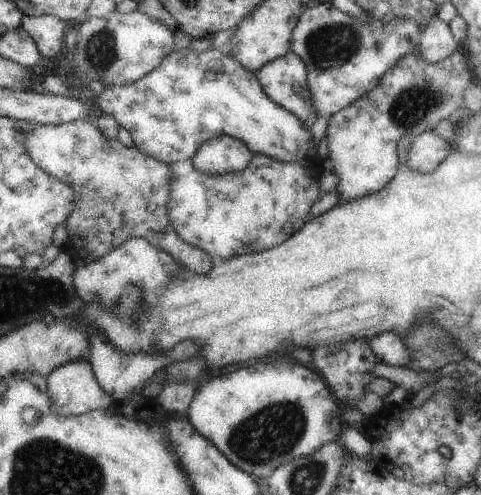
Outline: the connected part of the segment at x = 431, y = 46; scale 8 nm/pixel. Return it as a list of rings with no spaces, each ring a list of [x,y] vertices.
[[[438,16],[422,26],[417,49],[426,62],[437,63],[460,48],[461,44],[454,38],[449,24]]]

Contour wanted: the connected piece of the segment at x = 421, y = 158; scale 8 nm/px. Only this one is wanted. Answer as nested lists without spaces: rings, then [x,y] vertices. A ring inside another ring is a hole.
[[[432,131],[416,136],[410,145],[405,168],[432,172],[453,150],[452,144]]]

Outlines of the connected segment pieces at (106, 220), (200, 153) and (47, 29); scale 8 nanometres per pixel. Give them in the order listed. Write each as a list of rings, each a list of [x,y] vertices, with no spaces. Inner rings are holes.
[[[77,118],[59,125],[34,123],[28,136],[22,134],[22,142],[32,160],[42,170],[68,183],[74,190],[75,207],[63,222],[69,234],[68,248],[72,250],[72,258],[79,262],[90,262],[104,256],[112,249],[119,247],[124,241],[134,237],[146,239],[152,246],[167,252],[175,262],[188,271],[204,274],[213,267],[211,256],[192,246],[172,228],[168,216],[167,202],[170,194],[171,172],[167,163],[150,155],[145,155],[136,147],[126,146],[117,138],[111,139],[94,122]]]
[[[220,135],[204,142],[190,160],[196,170],[213,175],[244,170],[253,156],[241,140]]]
[[[23,15],[20,25],[32,37],[42,58],[54,58],[62,50],[62,38],[72,37],[75,26],[54,15]]]

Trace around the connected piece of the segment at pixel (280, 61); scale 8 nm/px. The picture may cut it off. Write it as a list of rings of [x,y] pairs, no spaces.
[[[290,50],[268,61],[256,74],[268,98],[295,114],[306,126],[308,114],[316,112],[313,110],[307,70],[302,59]]]

